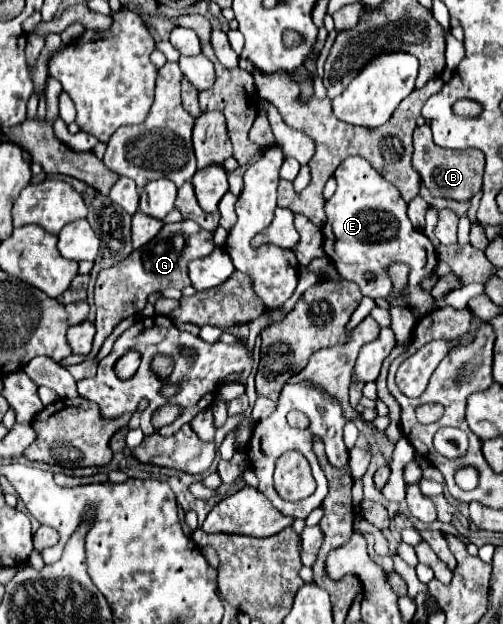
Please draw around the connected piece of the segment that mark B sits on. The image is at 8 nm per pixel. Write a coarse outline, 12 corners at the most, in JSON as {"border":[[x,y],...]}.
{"border":[[413,133],[413,169],[433,197],[469,201],[485,157],[443,149]]}

